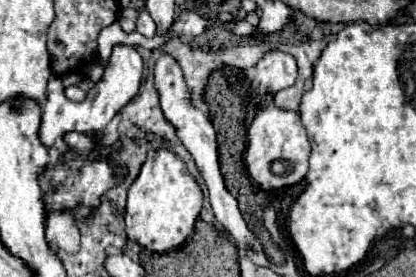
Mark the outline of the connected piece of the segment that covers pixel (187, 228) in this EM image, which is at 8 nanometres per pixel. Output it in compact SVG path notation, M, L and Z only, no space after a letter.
M150 151L136 181L128 189L126 233L128 239L156 253L166 253L186 243L194 233L194 223L202 209L202 189L188 173L184 161L168 151Z

